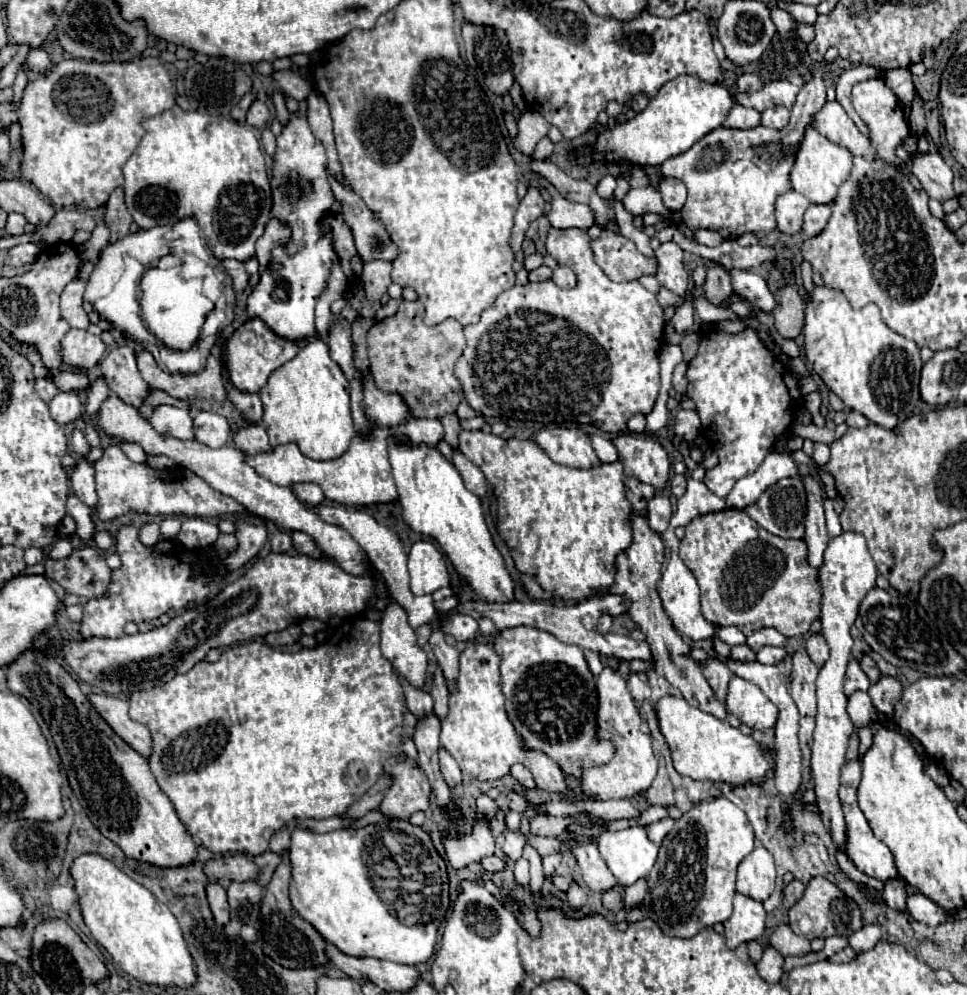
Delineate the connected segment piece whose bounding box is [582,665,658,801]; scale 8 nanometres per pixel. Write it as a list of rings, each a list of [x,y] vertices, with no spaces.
[[[610,665],[602,669],[596,677],[598,689],[598,735],[612,739],[616,743],[616,755],[608,765],[586,769],[582,773],[582,789],[590,799],[630,799],[646,791],[656,777],[656,757],[652,751],[652,737],[642,733],[642,717],[638,713],[636,701],[628,691],[626,679]]]

